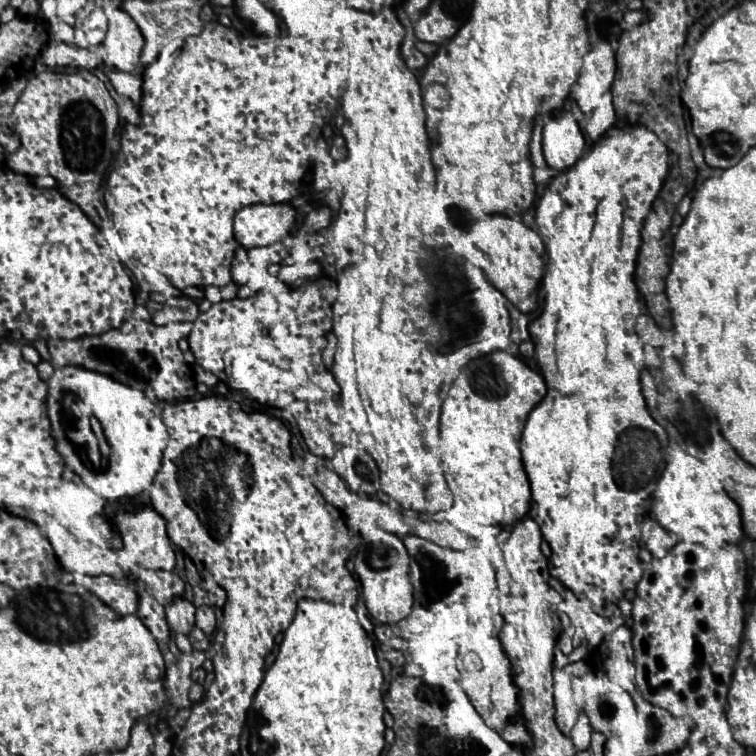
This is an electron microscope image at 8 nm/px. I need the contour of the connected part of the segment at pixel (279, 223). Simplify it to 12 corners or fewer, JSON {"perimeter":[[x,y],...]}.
{"perimeter":[[288,203],[248,205],[234,219],[244,249],[280,243],[292,233]]}

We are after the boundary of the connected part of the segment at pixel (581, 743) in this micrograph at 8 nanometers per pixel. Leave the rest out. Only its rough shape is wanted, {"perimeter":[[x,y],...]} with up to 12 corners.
{"perimeter":[[576,723],[570,739],[580,749],[588,747],[592,737],[590,723]]}

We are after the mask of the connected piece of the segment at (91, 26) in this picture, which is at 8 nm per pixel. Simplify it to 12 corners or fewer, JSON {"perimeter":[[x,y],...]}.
{"perimeter":[[94,11],[84,29],[106,31],[106,17]]}

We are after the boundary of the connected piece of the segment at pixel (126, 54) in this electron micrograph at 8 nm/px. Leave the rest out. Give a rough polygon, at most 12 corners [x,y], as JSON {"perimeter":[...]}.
{"perimeter":[[108,7],[102,47],[120,71],[136,69],[144,35],[120,7]]}

